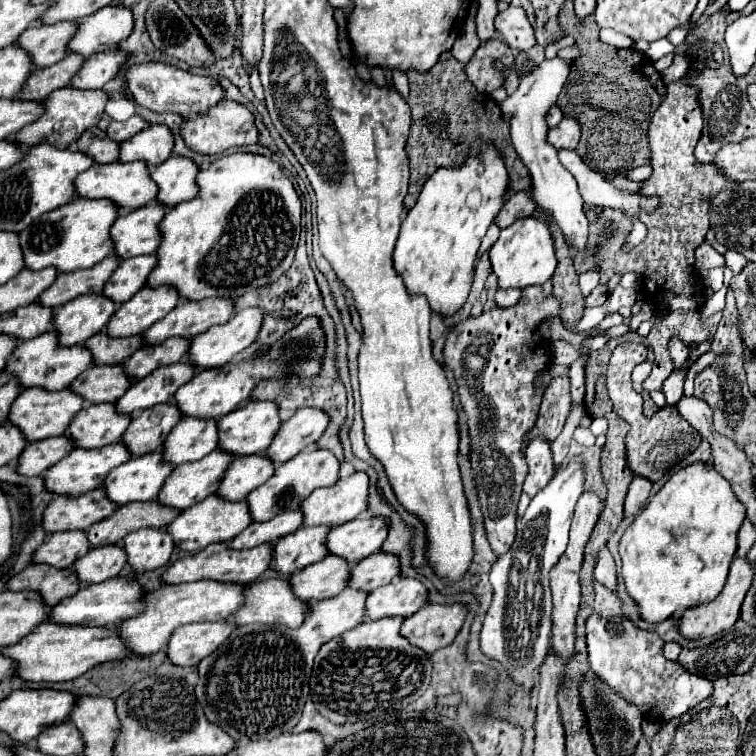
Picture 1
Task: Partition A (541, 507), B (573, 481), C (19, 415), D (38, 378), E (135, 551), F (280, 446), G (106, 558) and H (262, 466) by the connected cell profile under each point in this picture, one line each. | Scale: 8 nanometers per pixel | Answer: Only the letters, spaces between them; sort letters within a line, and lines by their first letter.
A B
C
D
E
F
G
H

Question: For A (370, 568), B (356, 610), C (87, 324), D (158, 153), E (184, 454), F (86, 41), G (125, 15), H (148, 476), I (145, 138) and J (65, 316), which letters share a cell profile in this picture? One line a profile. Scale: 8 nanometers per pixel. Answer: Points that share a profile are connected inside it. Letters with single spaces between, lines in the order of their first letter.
A
B
C J
D I
E
F G
H

